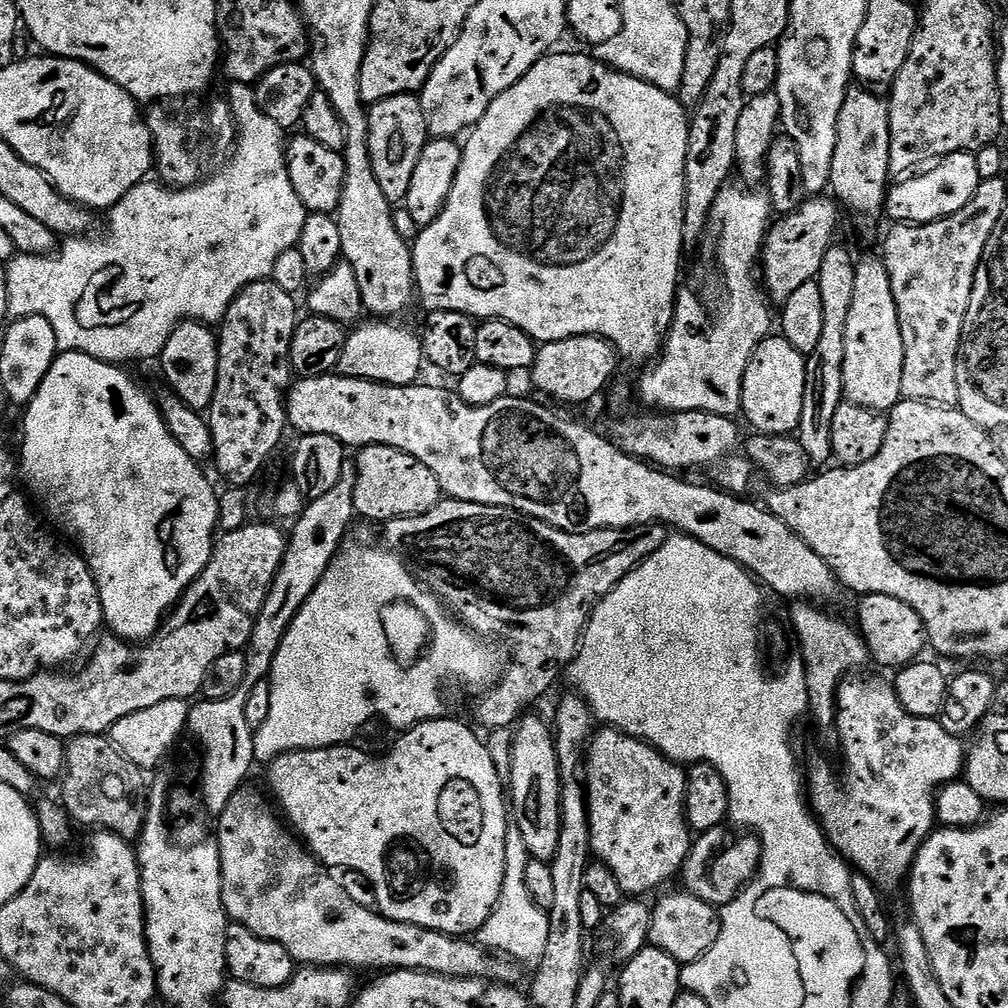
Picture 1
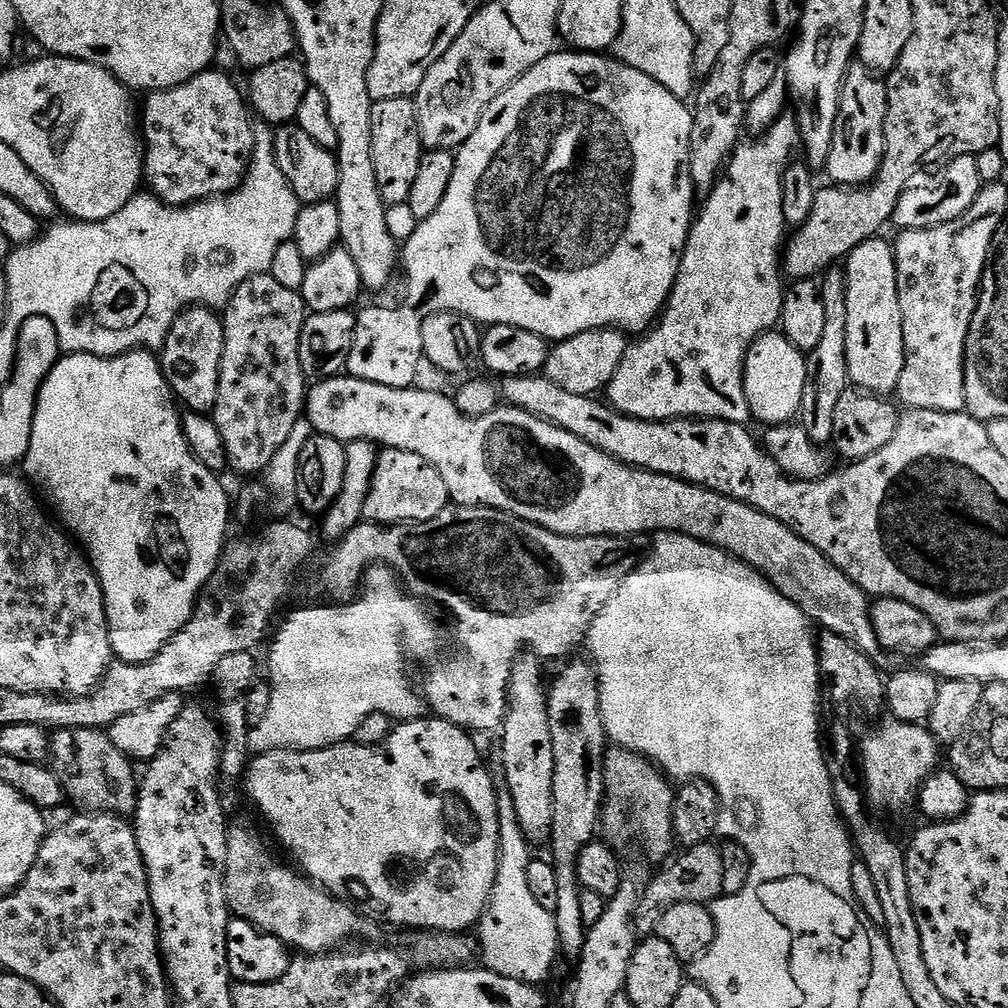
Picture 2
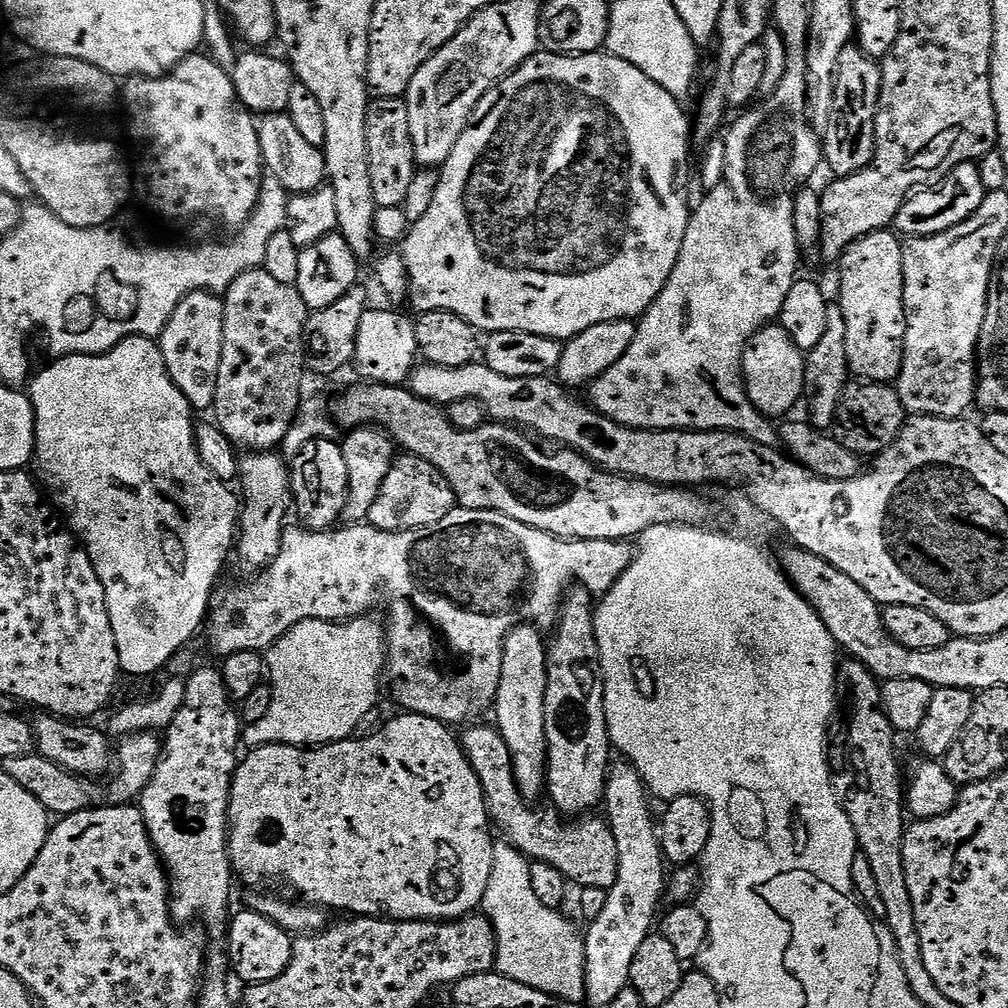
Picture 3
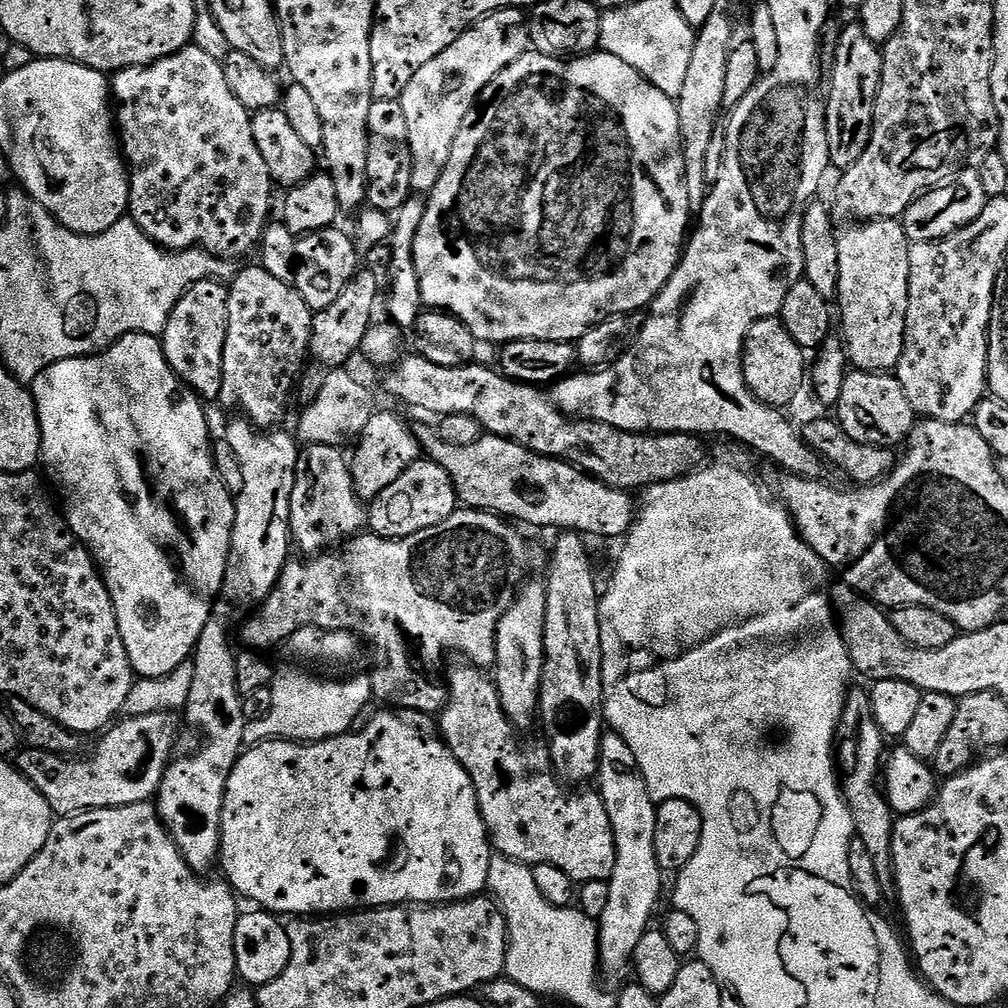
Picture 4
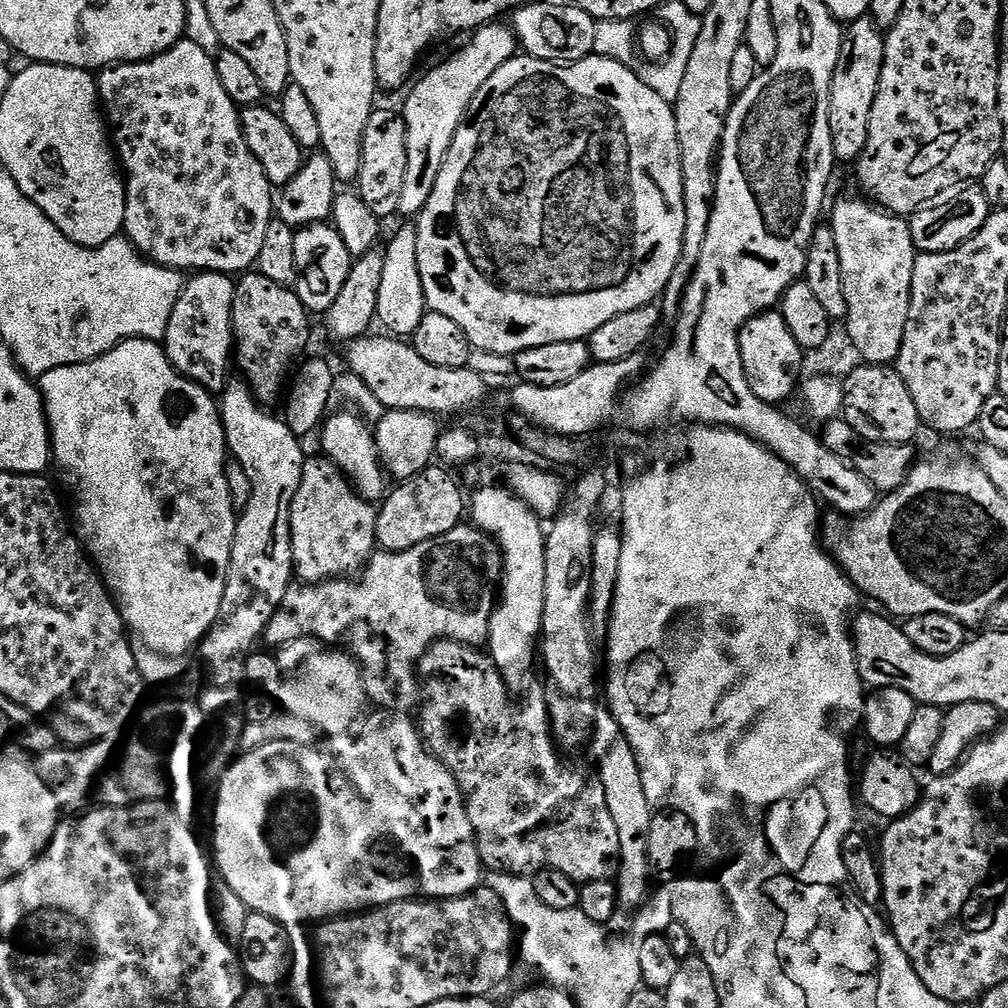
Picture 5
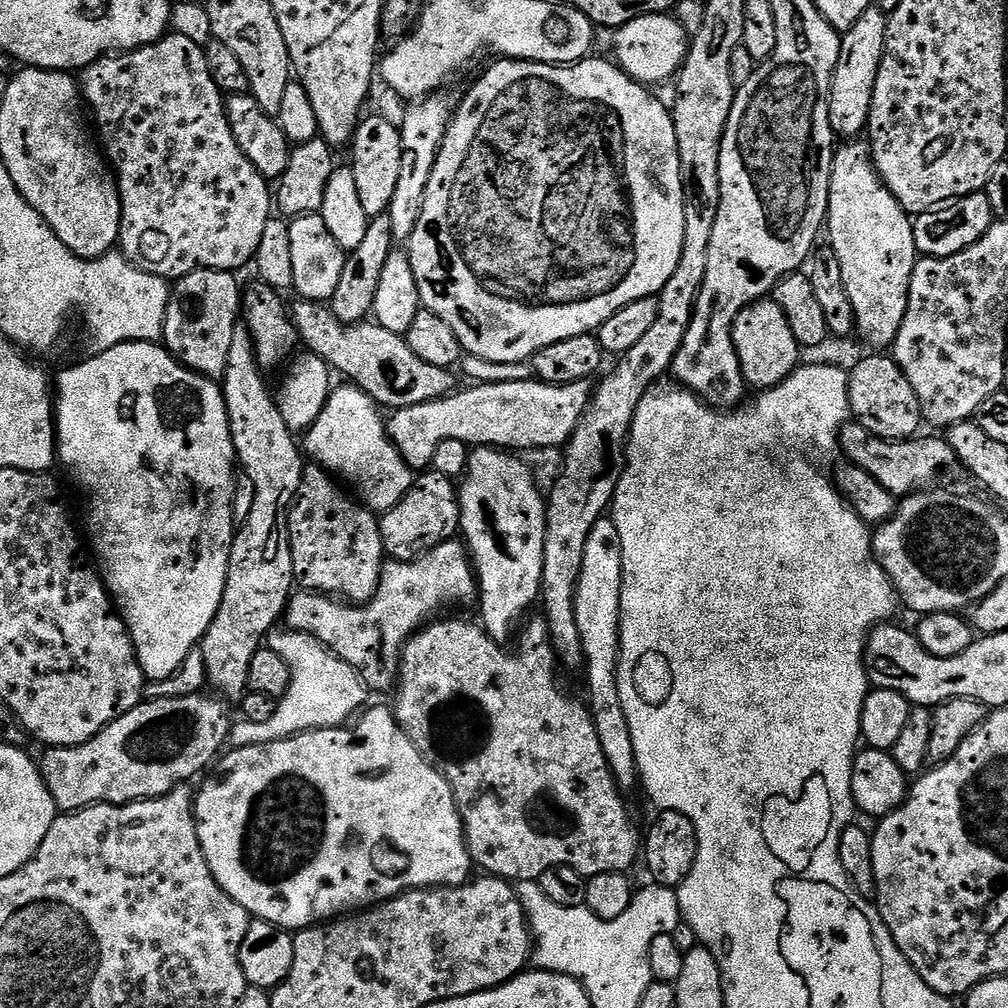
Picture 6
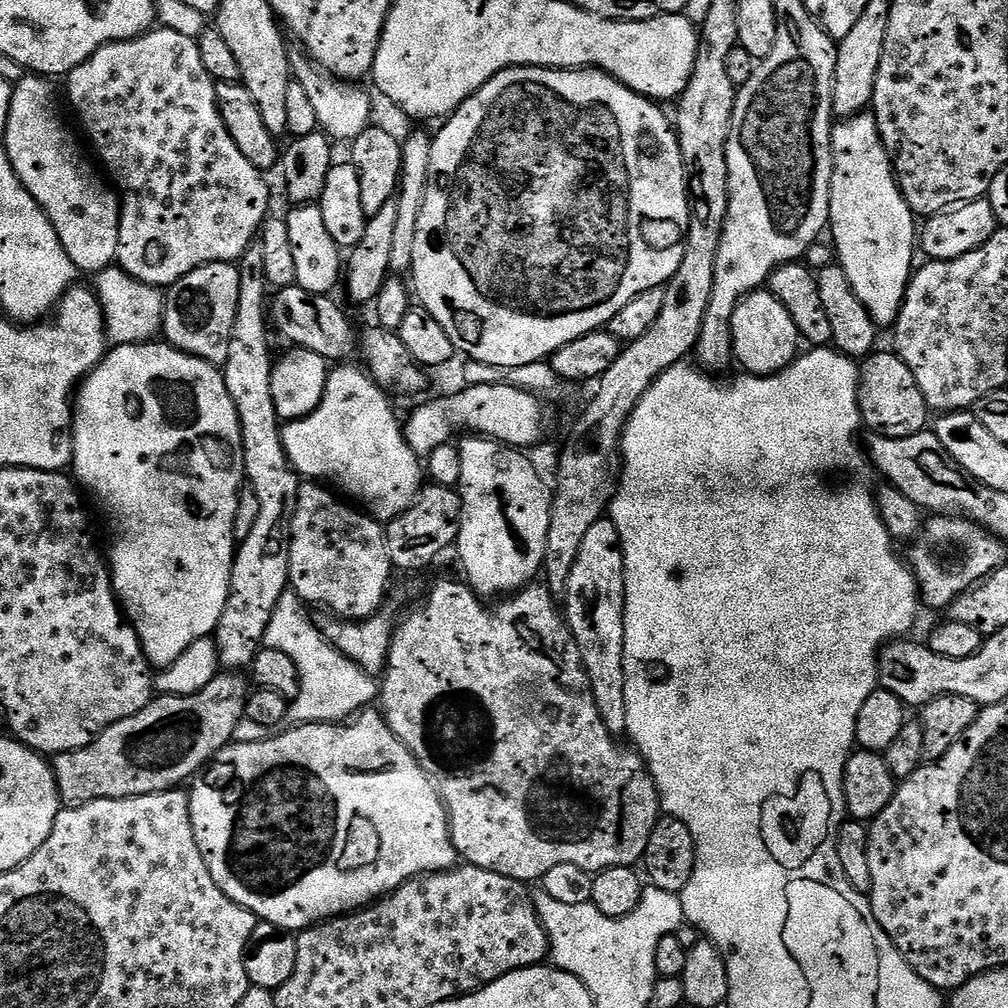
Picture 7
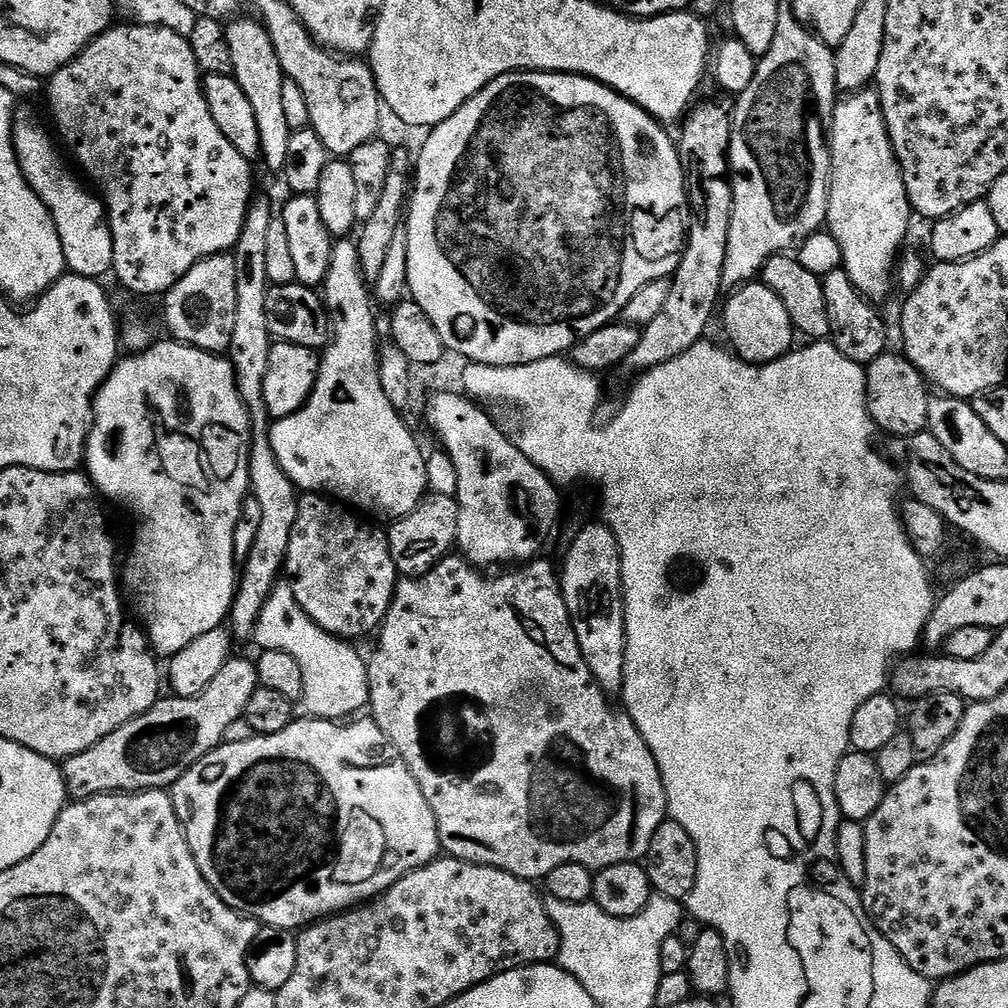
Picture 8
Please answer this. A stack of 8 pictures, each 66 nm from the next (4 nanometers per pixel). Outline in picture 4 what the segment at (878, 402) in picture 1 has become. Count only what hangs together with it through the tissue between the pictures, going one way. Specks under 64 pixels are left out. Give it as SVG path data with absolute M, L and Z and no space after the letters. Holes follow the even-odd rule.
M899 219L894 220L870 220L848 226L845 232L841 231L838 236L838 290L836 300L840 304L838 308L838 324L844 327L842 339L848 358L853 369L861 372L892 372L896 367L898 358L902 358L904 349L904 335L906 334L906 310L908 309L908 291L910 290L910 241L904 233L904 225Z

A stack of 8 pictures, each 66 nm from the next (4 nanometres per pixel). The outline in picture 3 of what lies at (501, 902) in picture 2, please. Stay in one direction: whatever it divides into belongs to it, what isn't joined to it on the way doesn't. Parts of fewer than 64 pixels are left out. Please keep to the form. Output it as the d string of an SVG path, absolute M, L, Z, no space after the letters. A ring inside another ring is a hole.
M507 842L493 843L490 882L486 882L482 912L494 926L496 935L495 971L501 972L506 978L514 978L514 982L522 982L522 986L534 986L534 990L542 990L560 1000L569 1000L577 1005L584 1000L586 986L584 937L579 931L576 933L575 926L563 916L565 914L563 911L542 906L530 883L528 857Z

